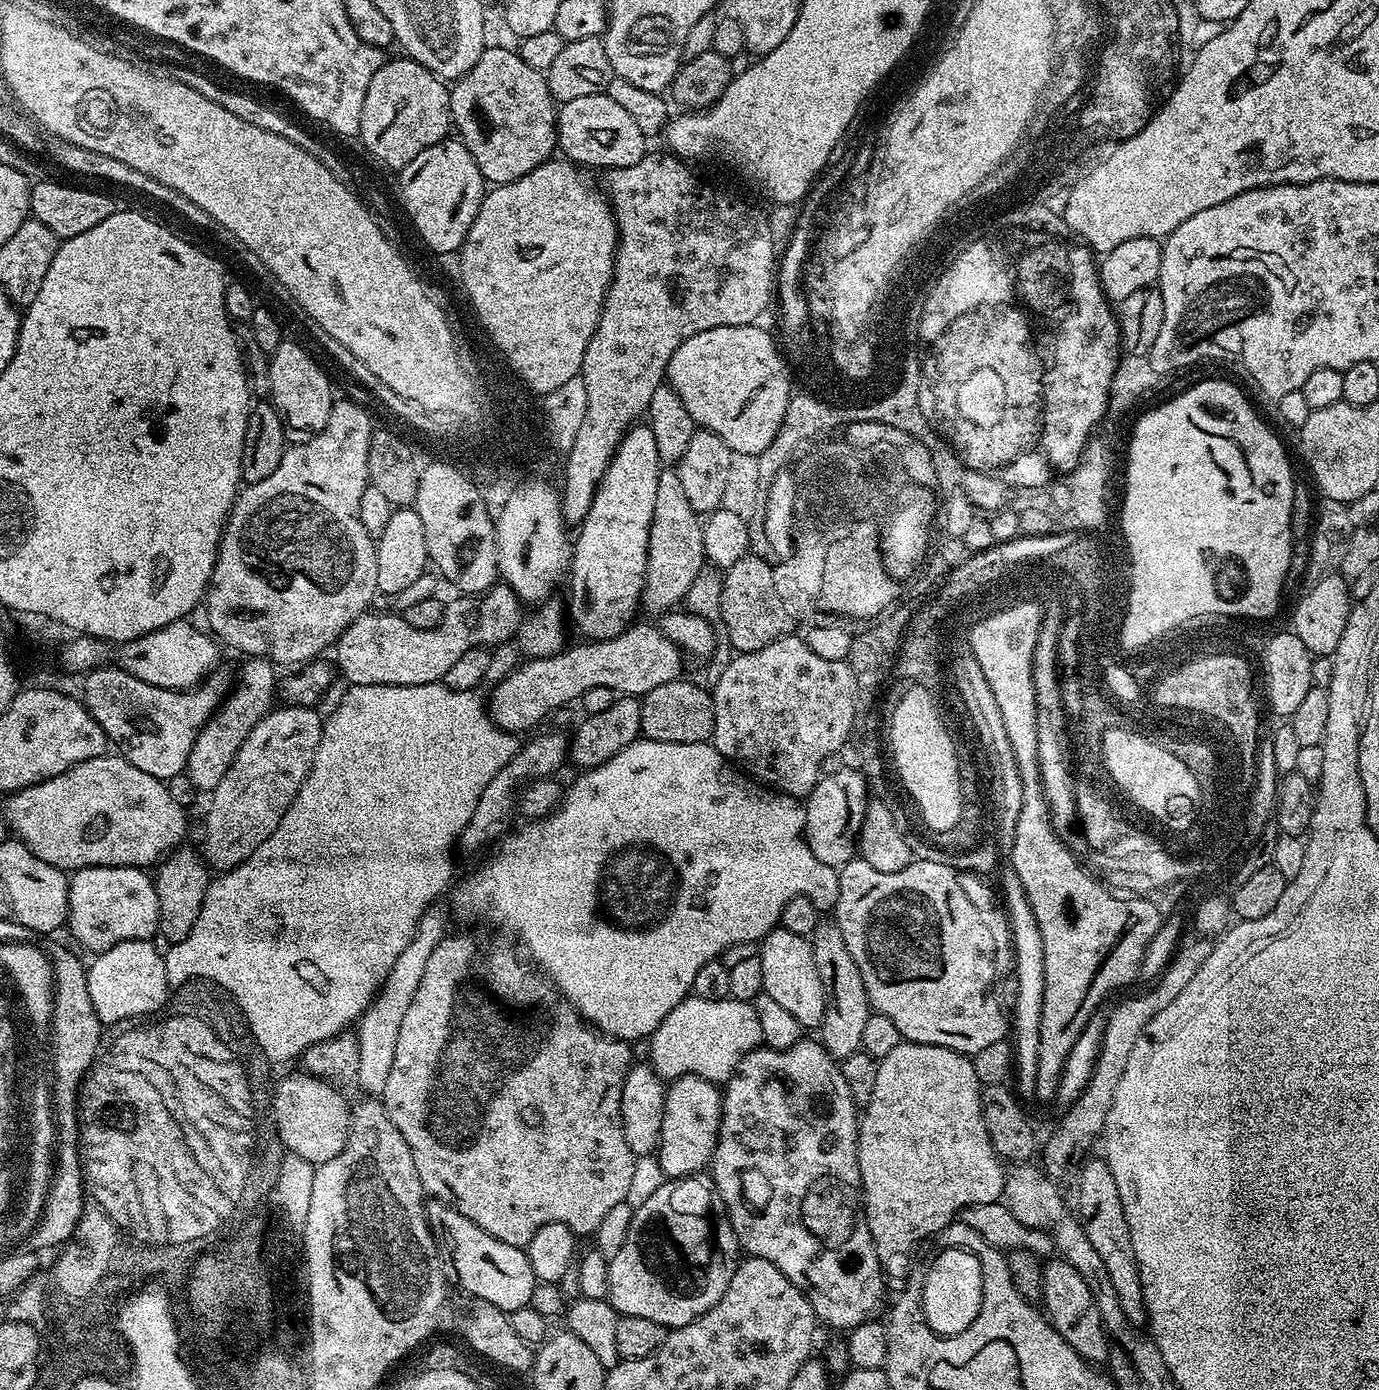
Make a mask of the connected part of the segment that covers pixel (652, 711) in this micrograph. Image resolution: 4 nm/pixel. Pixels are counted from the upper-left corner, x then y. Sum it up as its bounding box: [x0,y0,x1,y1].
[640,678,714,744]

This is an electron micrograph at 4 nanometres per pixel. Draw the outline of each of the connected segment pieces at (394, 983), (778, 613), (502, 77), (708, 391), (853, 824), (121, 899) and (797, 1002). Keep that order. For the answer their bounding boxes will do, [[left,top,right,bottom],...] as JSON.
[[354,906,448,1094],[719,554,793,653],[448,47,558,186],[666,324,794,457],[804,767,870,870],[66,866,160,954],[758,927,826,1029]]

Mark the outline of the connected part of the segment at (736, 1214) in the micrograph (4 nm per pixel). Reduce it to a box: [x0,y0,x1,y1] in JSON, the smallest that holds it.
[710,1038,886,1330]

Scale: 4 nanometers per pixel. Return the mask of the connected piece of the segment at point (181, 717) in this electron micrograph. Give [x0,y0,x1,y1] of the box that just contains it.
[80,664,228,782]

